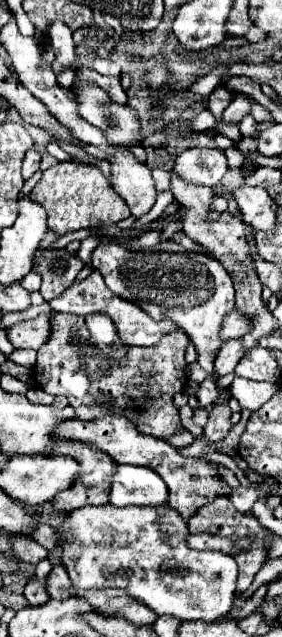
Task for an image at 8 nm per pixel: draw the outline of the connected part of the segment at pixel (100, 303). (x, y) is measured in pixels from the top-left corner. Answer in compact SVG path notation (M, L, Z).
M94 270L88 278L84 278L80 282L74 282L60 296L52 298L50 306L56 312L68 312L68 314L78 314L78 316L90 316L90 314L106 314L106 316L110 316L114 326L116 326L116 330L118 330L120 342L126 344L126 346L156 344L164 334L168 334L172 330L178 330L174 322L168 322L168 318L156 322L154 318L144 314L144 310L140 310L140 306L136 306L134 302L122 300L118 294L112 294L112 290L108 290L108 286L104 282L104 276L98 270Z

